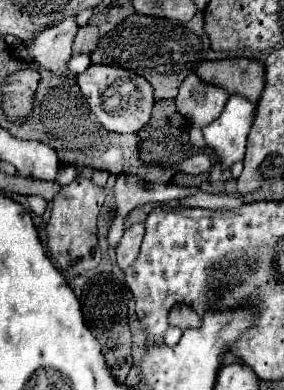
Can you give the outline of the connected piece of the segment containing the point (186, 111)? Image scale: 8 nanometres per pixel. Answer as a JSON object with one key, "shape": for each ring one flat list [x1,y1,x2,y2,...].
{"shape":[[193,72,181,84,181,90,175,98,175,106,183,118,187,118,197,128,203,128,219,118,227,104,227,98,229,94,225,94,225,90,203,84]]}

